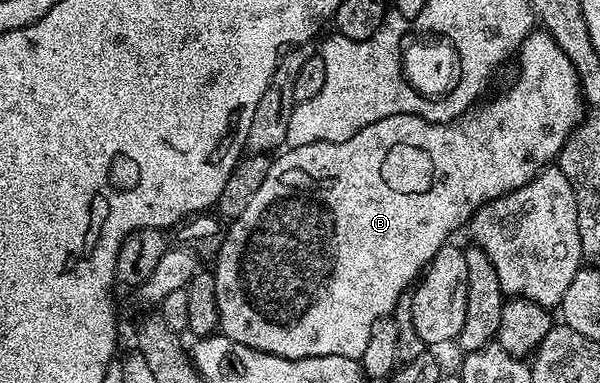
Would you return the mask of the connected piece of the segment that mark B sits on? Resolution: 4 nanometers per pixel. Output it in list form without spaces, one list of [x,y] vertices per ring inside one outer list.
[[[545,30],[530,31],[529,36],[522,41],[516,59],[517,80],[498,99],[485,104],[482,102],[476,109],[451,123],[429,123],[417,115],[392,115],[359,129],[355,137],[342,143],[312,143],[282,150],[272,160],[263,185],[251,197],[247,209],[228,224],[229,232],[217,251],[217,264],[212,264],[220,334],[226,335],[231,341],[239,341],[239,345],[247,345],[263,353],[282,355],[288,359],[338,355],[360,360],[363,349],[367,349],[371,329],[381,319],[392,316],[398,297],[414,286],[415,280],[429,266],[437,250],[450,242],[449,234],[460,227],[462,230],[480,207],[527,185],[542,167],[552,164],[569,140],[569,135],[581,122],[583,96],[577,74],[567,53],[563,53],[563,49],[555,45],[555,41]]]

